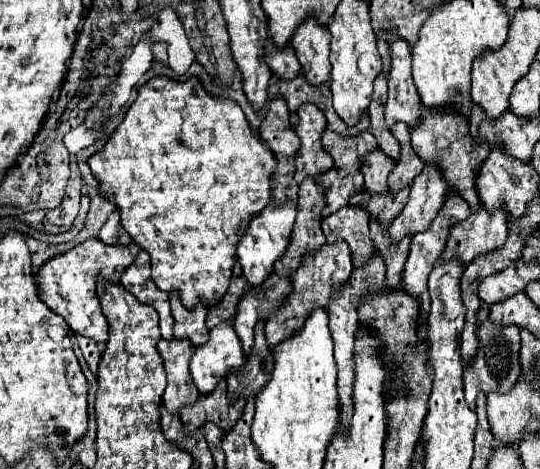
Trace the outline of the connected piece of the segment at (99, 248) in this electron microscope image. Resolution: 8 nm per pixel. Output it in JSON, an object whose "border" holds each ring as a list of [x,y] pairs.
{"border":[[[92,237],[78,243],[68,253],[46,261],[46,265],[42,265],[42,269],[38,269],[38,273],[34,275],[34,281],[38,287],[40,299],[54,313],[62,315],[74,333],[86,335],[98,343],[106,343],[108,341],[106,317],[100,309],[100,301],[96,295],[96,277],[104,275],[106,279],[120,283],[120,273],[128,265],[132,265],[132,261],[134,261],[134,255],[126,245],[118,245],[118,243],[106,245],[100,239]]]}

